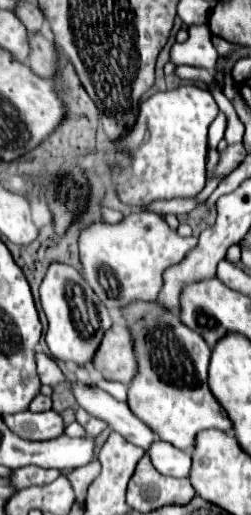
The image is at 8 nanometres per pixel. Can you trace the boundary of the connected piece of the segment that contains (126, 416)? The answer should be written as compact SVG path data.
M75 384L73 394L83 410L105 420L127 442L147 450L147 446L151 446L151 442L159 440L159 438L155 438L155 432L145 422L135 418L131 408L127 406L127 402L115 400L113 396L109 396L101 388L97 388L97 386L87 388L83 384Z

